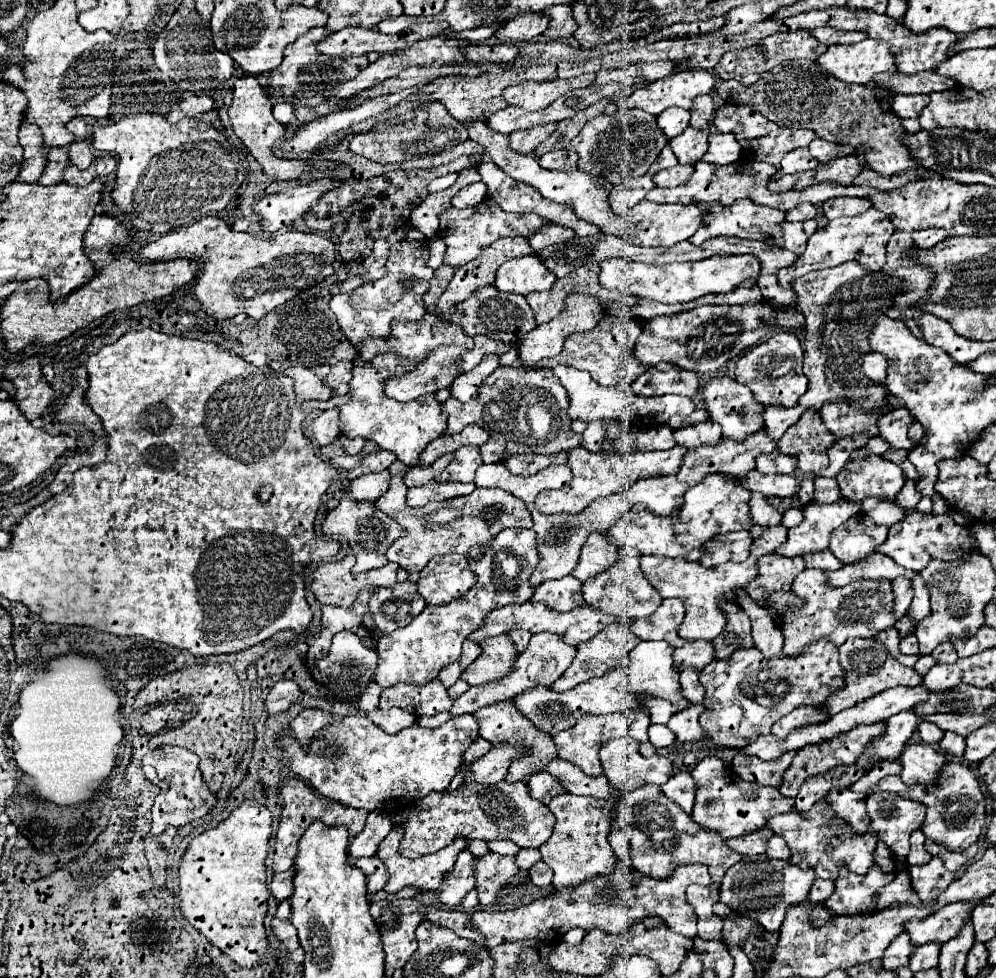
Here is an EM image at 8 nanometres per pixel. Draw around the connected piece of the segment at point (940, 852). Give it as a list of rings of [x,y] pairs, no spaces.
[[[925,840],[925,848],[927,848],[927,852],[931,852],[933,856],[939,856],[941,860],[943,860],[943,864],[945,864],[945,868],[947,870],[951,870],[951,872],[957,872],[957,870],[961,870],[967,862],[971,862],[973,860],[973,856],[977,854],[977,846],[973,844],[973,846],[969,846],[969,848],[965,848],[965,850],[949,850],[947,846],[943,846],[943,844],[937,844],[937,842],[933,842],[933,840]]]

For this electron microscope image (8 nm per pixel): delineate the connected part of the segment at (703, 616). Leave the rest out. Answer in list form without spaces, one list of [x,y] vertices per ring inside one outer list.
[[[775,526],[767,528],[759,538],[753,540],[749,558],[745,562],[725,562],[719,566],[703,566],[701,562],[689,562],[685,558],[667,558],[667,556],[641,556],[641,570],[645,578],[655,586],[661,598],[679,598],[685,608],[687,608],[687,618],[683,618],[683,624],[679,626],[679,634],[687,640],[703,638],[703,640],[713,640],[717,634],[725,630],[727,616],[719,608],[719,602],[725,598],[729,602],[737,602],[737,590],[747,586],[755,574],[757,574],[757,556],[771,554],[777,546],[781,546],[787,538],[787,528],[785,526]]]

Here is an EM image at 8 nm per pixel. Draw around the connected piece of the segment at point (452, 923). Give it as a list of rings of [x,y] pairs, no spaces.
[[[427,906],[421,914],[423,914],[423,920],[429,920],[435,926],[449,928],[457,936],[475,940],[475,942],[479,942],[479,944],[483,944],[487,948],[487,944],[483,942],[483,938],[479,938],[479,932],[471,930],[471,926],[467,926],[467,912],[459,912],[459,910],[437,910],[435,906]]]

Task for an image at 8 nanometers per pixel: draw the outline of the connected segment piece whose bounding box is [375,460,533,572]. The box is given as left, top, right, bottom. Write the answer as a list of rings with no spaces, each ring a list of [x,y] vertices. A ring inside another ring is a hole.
[[[393,462],[389,466],[391,472],[391,486],[389,490],[375,502],[375,508],[385,512],[403,528],[403,536],[393,542],[387,550],[387,560],[399,564],[407,572],[421,572],[433,556],[441,554],[463,554],[467,556],[473,546],[487,544],[505,528],[531,528],[533,520],[529,510],[525,508],[523,500],[515,498],[513,494],[501,488],[475,488],[469,496],[443,500],[443,502],[429,502],[421,508],[409,508],[405,502],[405,484],[403,476],[407,466],[401,462]]]

